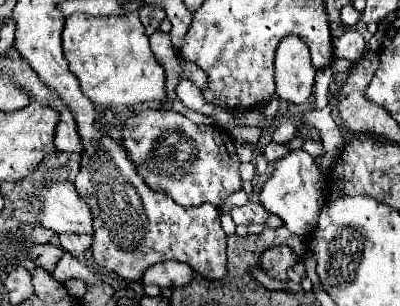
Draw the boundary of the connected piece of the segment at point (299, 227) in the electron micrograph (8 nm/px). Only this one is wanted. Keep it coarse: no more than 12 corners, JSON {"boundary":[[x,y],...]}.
{"boundary":[[303,148],[289,150],[259,200],[297,236],[317,224],[329,190]]}

